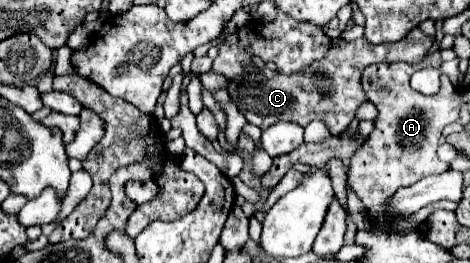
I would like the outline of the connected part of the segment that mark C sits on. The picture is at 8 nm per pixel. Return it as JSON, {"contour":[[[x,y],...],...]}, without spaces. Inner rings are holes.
{"contour":[[[420,28],[408,32],[408,36],[396,44],[372,46],[364,44],[362,38],[356,42],[338,42],[326,52],[322,60],[318,60],[300,74],[276,74],[274,78],[264,78],[258,72],[248,72],[236,78],[228,78],[228,94],[238,106],[240,114],[244,114],[246,122],[258,126],[260,130],[266,130],[280,120],[296,122],[302,128],[308,126],[312,120],[320,120],[328,126],[332,134],[340,136],[348,130],[360,104],[368,102],[368,96],[360,84],[362,70],[370,64],[388,60],[416,64],[426,56],[430,46],[432,38],[424,36]]]}

